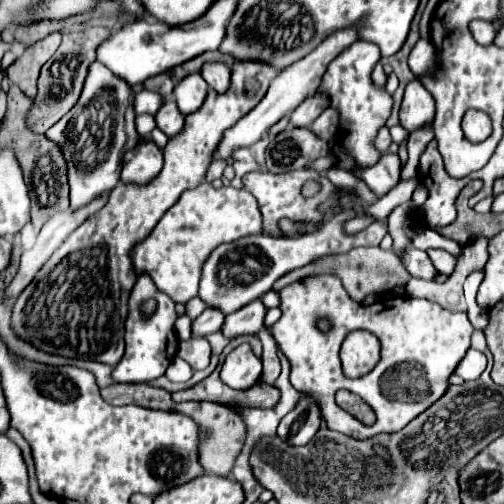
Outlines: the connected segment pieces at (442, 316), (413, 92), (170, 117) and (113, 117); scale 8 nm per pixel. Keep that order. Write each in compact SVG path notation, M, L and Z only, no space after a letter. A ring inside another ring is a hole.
M308 276L308 278L302 278L298 282L292 282L284 290L280 290L280 298L282 298L282 304L280 304L282 318L272 326L272 336L274 336L274 340L278 342L278 346L282 348L282 352L286 354L286 358L292 364L290 382L296 390L316 396L316 400L322 406L322 418L326 420L328 428L336 430L336 432L342 432L346 436L370 438L370 436L380 434L380 432L398 432L398 430L402 430L410 420L414 420L418 414L428 410L436 400L440 400L446 394L446 390L450 388L450 376L458 368L466 350L470 348L472 326L468 322L468 316L464 312L450 312L450 310L442 308L440 304L430 302L426 298L392 296L392 298L378 300L372 306L362 306L360 302L354 302L348 296L348 292L342 288L342 282L336 276ZM324 318L330 322L330 328L326 332L322 332L318 328L318 320L324 320ZM358 328L370 330L378 336L378 340L382 344L382 358L380 358L378 366L374 368L374 374L350 380L342 372L338 350L340 350L340 344L342 344L344 336L350 330L358 330ZM340 388L346 388L346 390L362 396L374 408L376 422L372 426L362 424L360 420L356 420L352 414L348 414L346 410L342 410L336 404L334 394Z
M412 80L404 92L400 108L400 124L408 132L416 132L420 128L430 126L434 122L434 116L436 116L434 96L418 80Z
M166 100L164 106L156 114L156 124L168 138L172 138L184 130L184 116L178 112L174 102Z
M96 60L90 64L78 102L44 134L52 144L60 148L66 160L70 210L80 210L92 200L108 196L116 188L120 182L122 156L140 142L134 118L134 90L130 84L110 72L102 62Z

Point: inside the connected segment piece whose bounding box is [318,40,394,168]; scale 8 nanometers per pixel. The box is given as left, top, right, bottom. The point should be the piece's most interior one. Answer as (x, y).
(364, 107)

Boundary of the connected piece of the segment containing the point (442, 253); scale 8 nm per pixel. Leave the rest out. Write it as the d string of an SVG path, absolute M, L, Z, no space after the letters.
M429 249L426 251L432 264L436 266L438 272L442 274L450 274L454 270L454 264L456 264L456 258L443 249Z

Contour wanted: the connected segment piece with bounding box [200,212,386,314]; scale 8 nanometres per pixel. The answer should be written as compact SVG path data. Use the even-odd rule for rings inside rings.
M342 212L342 216L328 220L320 230L314 230L314 232L310 232L306 236L298 236L298 238L256 234L256 236L246 236L244 240L238 240L238 242L218 246L210 254L210 260L206 260L206 268L202 274L200 298L208 306L216 306L222 312L230 314L230 312L236 312L242 306L250 304L252 300L260 298L262 294L266 294L272 288L272 284L278 278L310 264L314 258L320 258L326 254L346 254L352 248L380 244L380 240L386 234L386 228L382 224L374 224L360 234L348 236L342 230L344 220L348 220L348 218L354 218L354 212Z

